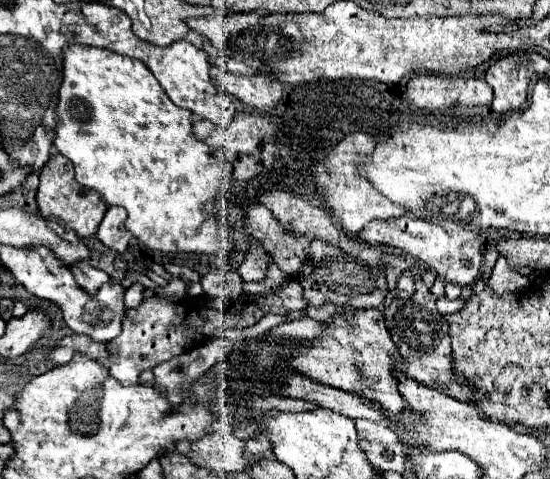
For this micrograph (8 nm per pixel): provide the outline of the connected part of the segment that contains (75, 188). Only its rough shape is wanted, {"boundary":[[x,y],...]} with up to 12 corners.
{"boundary":[[52,155],[36,201],[78,237],[94,235],[108,205]]}

